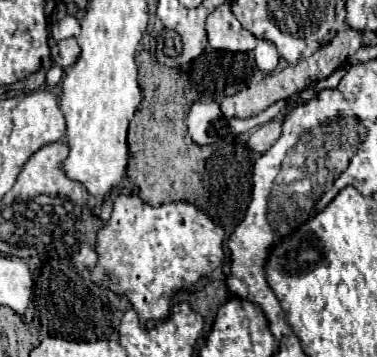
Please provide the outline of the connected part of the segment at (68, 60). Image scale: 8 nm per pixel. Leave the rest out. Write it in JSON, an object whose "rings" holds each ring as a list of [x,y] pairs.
{"rings":[[[71,37],[71,39],[59,41],[59,43],[51,49],[51,59],[53,59],[57,65],[61,65],[63,69],[69,69],[69,67],[77,61],[79,53],[81,53],[81,47],[79,47],[77,39]]]}

